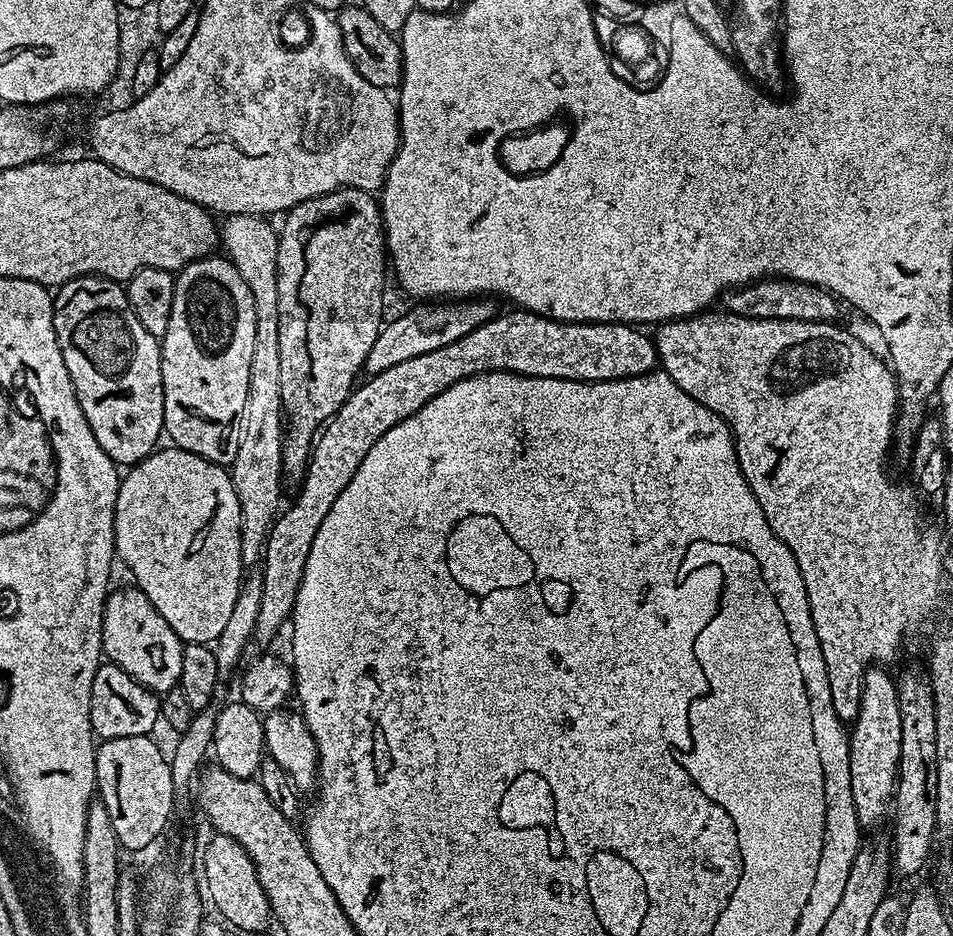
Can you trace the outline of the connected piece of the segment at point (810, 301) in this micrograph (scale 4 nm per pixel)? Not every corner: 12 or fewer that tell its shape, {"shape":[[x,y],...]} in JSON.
{"shape":[[783,278],[733,288],[722,304],[755,320],[839,321],[825,288]]}

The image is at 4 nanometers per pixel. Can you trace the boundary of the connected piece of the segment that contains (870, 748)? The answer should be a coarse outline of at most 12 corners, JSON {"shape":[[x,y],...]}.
{"shape":[[864,673],[850,798],[861,829],[887,821],[900,770],[896,680]]}

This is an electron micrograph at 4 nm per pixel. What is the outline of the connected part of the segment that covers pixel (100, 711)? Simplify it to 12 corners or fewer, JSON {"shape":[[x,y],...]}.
{"shape":[[101,663],[90,698],[101,741],[149,735],[157,693]]}

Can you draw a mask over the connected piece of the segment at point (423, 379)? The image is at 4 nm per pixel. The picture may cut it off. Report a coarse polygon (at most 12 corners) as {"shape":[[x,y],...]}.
{"shape":[[527,310],[369,375],[324,425],[264,545],[260,650],[291,621],[330,506],[386,430],[483,372],[641,376],[631,324]]}

